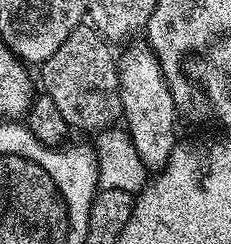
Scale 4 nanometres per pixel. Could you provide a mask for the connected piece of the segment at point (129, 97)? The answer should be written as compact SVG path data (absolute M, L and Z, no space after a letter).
M139 40L135 46L127 45L126 51L120 54L118 63L118 83L120 84L120 104L122 105L122 118L124 119L124 130L130 135L130 140L139 153L145 169L157 172L166 165L168 156L172 156L176 145L174 138L174 125L178 122L179 111L174 105L174 92L165 72L160 68L158 57L151 52L145 41Z

